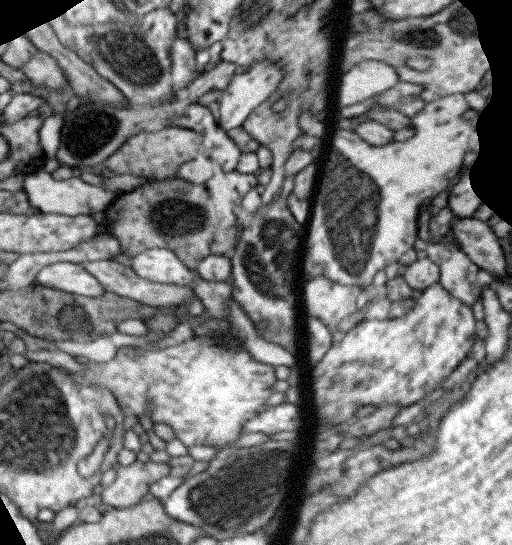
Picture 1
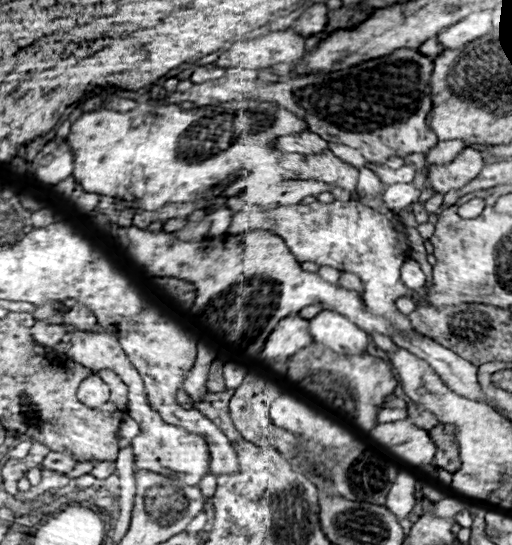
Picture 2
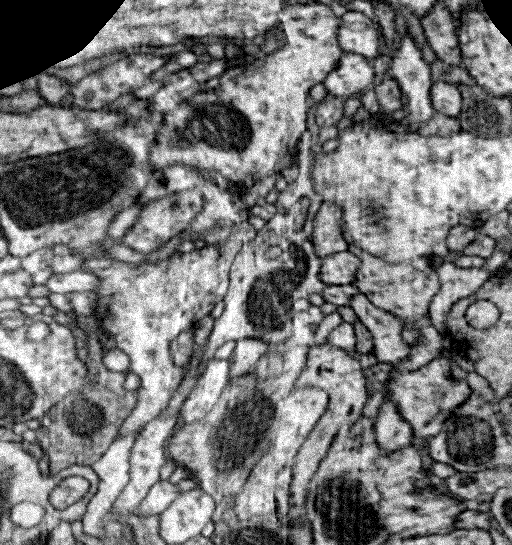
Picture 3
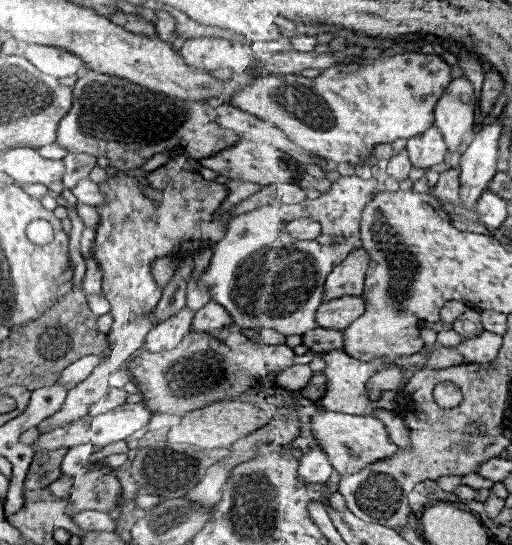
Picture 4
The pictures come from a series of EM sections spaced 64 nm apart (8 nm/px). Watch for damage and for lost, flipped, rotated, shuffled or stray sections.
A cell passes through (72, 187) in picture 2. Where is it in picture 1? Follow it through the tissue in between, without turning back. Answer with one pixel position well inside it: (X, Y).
(421, 274)

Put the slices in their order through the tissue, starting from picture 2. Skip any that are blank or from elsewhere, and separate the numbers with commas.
2, 3, 4, 1

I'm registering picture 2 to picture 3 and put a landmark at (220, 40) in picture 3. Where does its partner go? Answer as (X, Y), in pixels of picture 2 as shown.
(163, 77)

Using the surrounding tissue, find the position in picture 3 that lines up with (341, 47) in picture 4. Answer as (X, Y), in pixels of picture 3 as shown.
(224, 50)

